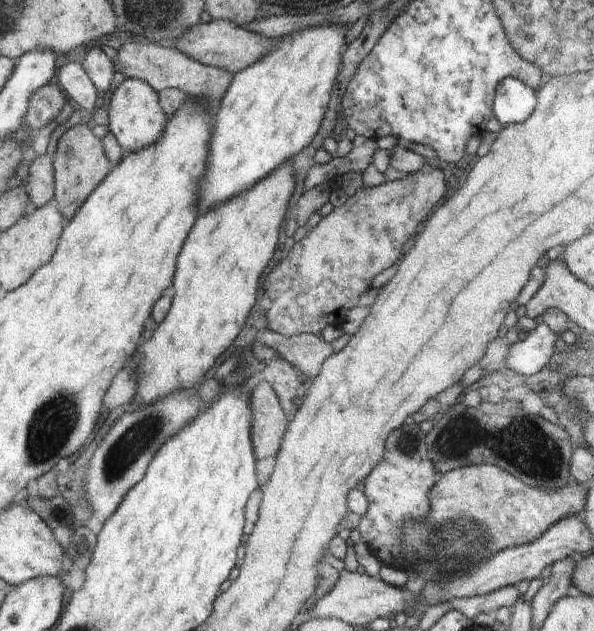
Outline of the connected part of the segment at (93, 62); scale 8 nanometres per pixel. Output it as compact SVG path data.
M93 44L86 53L83 65L86 74L92 79L98 92L104 92L112 86L115 64L100 48Z

